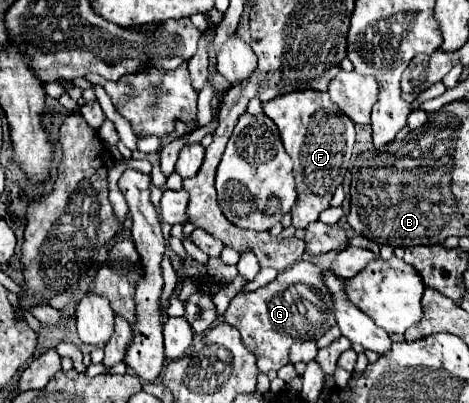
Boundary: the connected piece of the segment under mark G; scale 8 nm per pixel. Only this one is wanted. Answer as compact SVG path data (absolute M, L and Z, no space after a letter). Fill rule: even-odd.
M299 261L293 267L281 271L269 285L259 287L251 293L237 293L225 311L225 321L239 329L243 343L255 353L257 367L261 373L267 373L271 369L279 371L287 363L289 347L293 343L313 337L319 339L327 329L335 325L335 307L331 307L331 291L323 287L323 269L311 261Z

